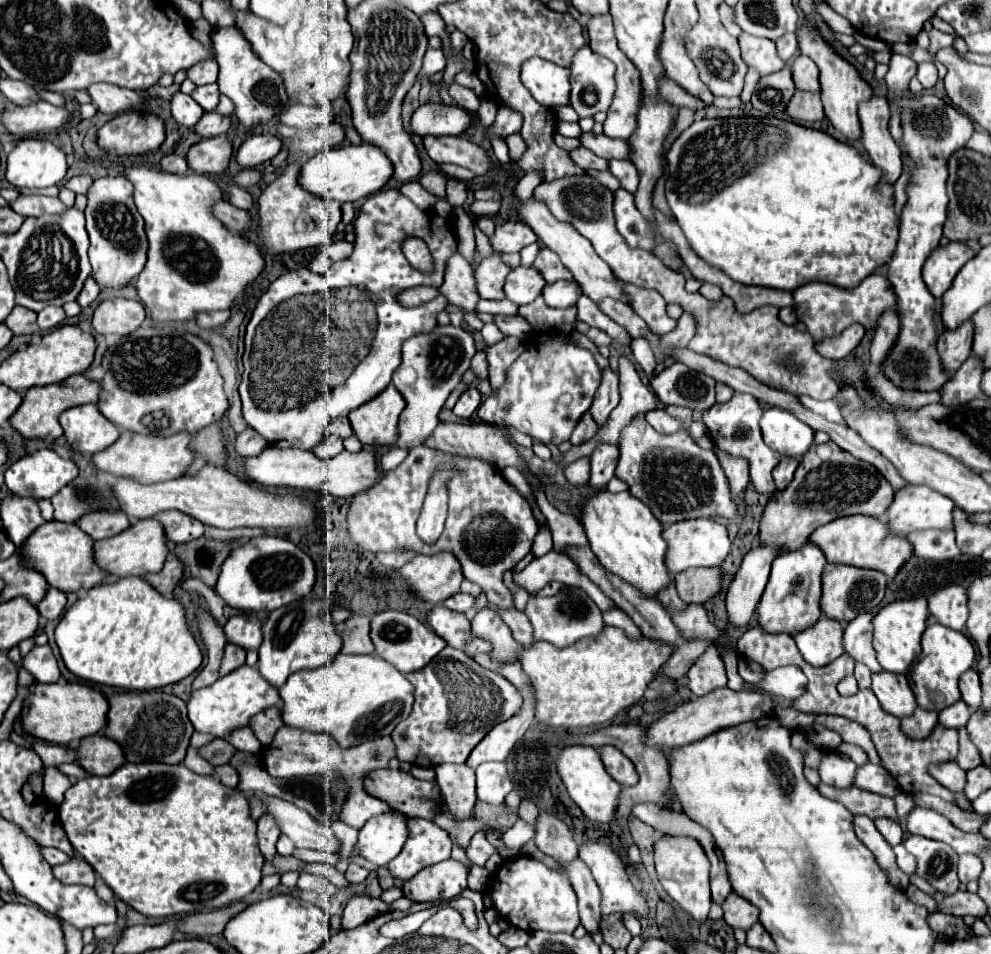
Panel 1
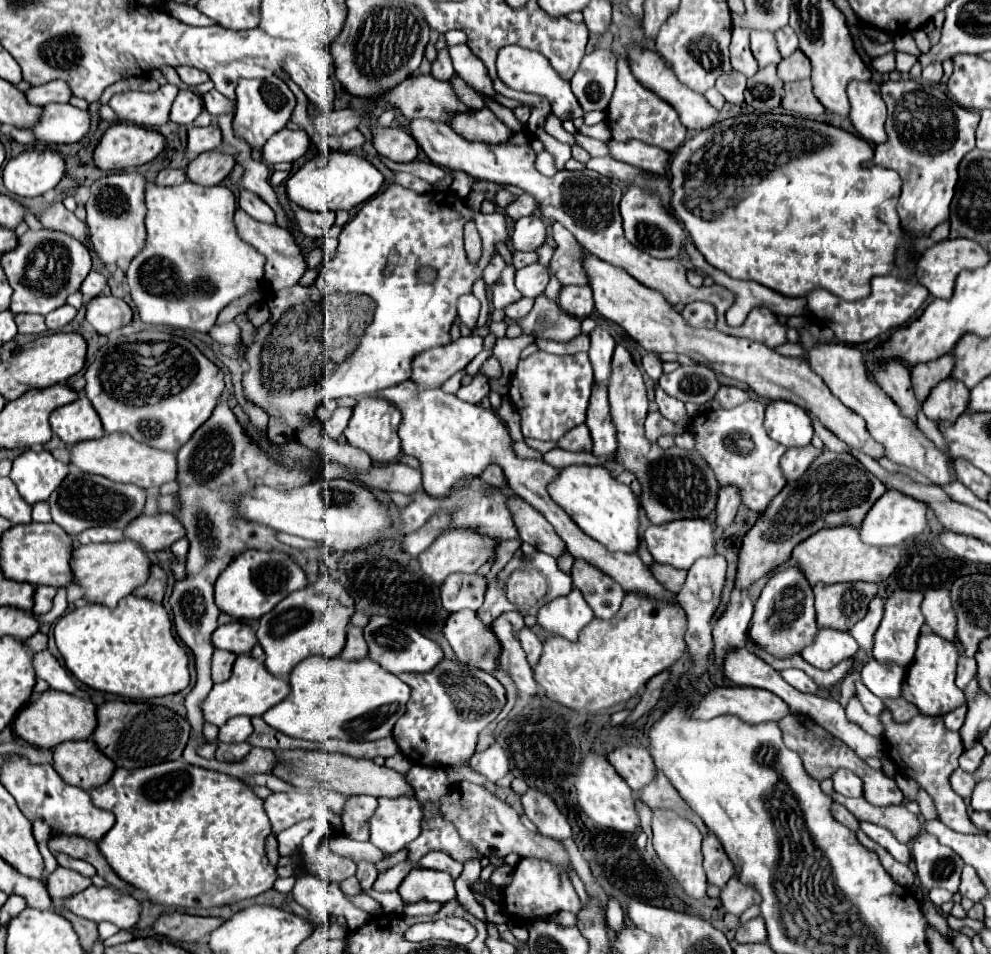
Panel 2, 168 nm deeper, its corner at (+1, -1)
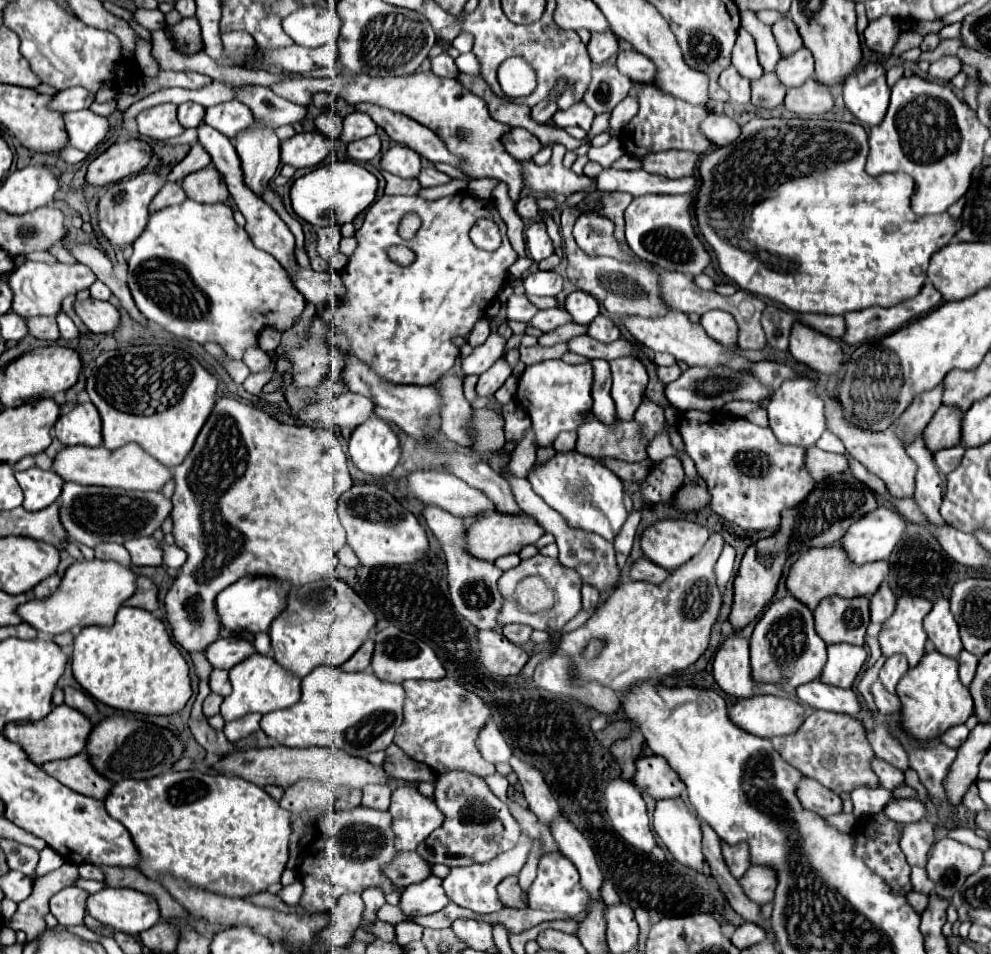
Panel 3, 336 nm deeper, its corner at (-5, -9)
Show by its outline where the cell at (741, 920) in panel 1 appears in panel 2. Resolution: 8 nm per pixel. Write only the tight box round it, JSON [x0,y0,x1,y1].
[721,876,761,916]

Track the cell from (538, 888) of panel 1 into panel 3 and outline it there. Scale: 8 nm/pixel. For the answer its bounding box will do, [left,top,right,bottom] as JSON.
[529,852,587,918]

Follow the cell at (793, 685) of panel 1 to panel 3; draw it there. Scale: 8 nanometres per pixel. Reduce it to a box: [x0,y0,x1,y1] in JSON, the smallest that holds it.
[797,680,863,716]

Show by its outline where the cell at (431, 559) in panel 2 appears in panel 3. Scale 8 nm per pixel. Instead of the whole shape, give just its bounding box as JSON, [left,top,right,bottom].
[467,514,545,562]

